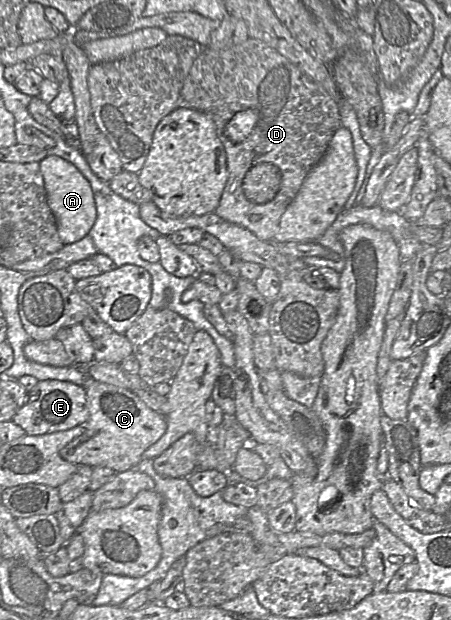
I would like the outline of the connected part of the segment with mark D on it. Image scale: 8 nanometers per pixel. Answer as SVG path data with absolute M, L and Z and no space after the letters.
M168 35L162 43L155 47L136 51L121 59L92 64L88 72L88 90L90 94L91 110L97 128L107 138L111 147L118 154L122 169L134 173L138 173L143 168L145 161L147 160L152 144L153 134L157 125L174 109L190 108L209 114L213 119L215 126L217 124L217 133L219 137L223 126L231 118L231 116L233 118L236 114L241 113L244 110L253 111L255 123L254 133L251 139L243 139L239 142L233 142L224 136L221 137L227 156L228 180L223 190L220 203L214 213L224 220L246 228L265 242L272 242L275 240L275 235L279 228L281 216L297 195L308 172L325 154L335 130L340 126L338 103L328 95L324 88L304 75L293 63L281 55L277 50L257 39L247 38L242 43L239 43L231 48L225 50L215 50L204 48L198 42L183 36Z

